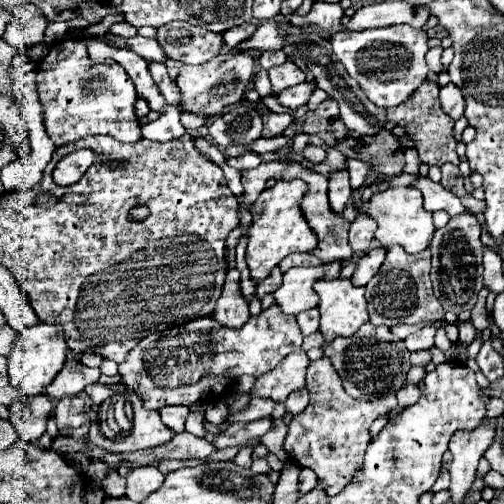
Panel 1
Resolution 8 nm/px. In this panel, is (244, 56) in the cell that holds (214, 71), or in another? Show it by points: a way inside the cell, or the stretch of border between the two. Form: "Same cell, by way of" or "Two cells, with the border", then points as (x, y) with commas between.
Same cell, by way of (229, 65)

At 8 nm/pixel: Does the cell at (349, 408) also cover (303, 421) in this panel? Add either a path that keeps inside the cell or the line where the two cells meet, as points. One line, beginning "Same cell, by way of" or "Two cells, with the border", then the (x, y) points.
Same cell, by way of (324, 421)

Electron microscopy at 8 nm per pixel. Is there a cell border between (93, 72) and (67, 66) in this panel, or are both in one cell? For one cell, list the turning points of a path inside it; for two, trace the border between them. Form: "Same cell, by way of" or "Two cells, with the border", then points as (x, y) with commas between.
Same cell, by way of (76, 68)

